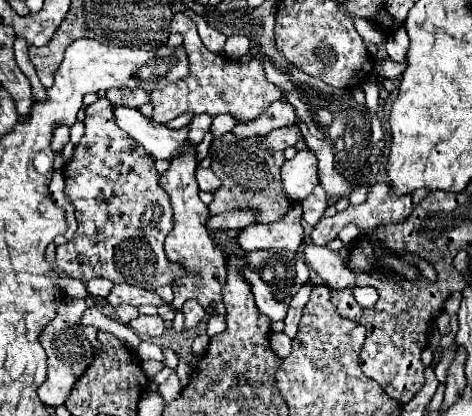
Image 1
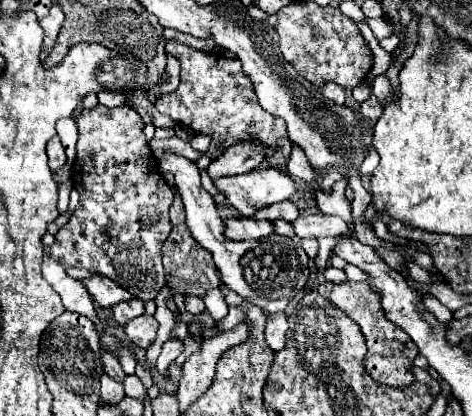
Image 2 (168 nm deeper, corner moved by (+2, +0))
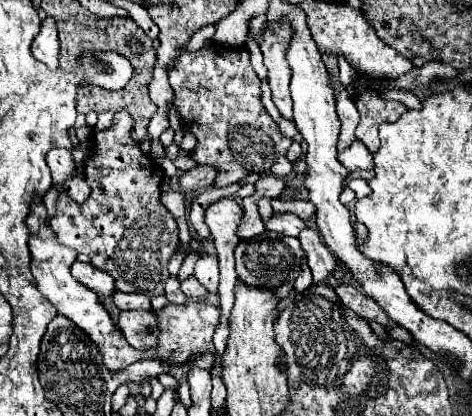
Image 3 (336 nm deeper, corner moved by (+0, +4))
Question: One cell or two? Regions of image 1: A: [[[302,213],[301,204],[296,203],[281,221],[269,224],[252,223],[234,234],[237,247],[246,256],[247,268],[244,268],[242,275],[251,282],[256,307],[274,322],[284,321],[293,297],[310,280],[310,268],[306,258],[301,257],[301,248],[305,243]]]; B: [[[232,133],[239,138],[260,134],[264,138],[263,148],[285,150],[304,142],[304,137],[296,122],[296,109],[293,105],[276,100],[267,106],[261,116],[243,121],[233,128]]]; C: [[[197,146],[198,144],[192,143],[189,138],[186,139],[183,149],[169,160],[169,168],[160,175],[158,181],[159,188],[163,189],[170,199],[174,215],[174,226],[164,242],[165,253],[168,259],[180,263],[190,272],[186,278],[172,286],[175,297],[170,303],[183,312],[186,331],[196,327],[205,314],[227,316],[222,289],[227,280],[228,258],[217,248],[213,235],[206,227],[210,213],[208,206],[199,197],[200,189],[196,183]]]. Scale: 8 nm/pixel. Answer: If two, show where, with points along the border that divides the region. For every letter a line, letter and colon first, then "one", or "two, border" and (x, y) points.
A: two, border (300, 249), (294, 253), (289, 250), (241, 250)
B: two, border (295, 122), (275, 127), (262, 136)
C: two, border (180, 310), (188, 300), (194, 299), (206, 313)

